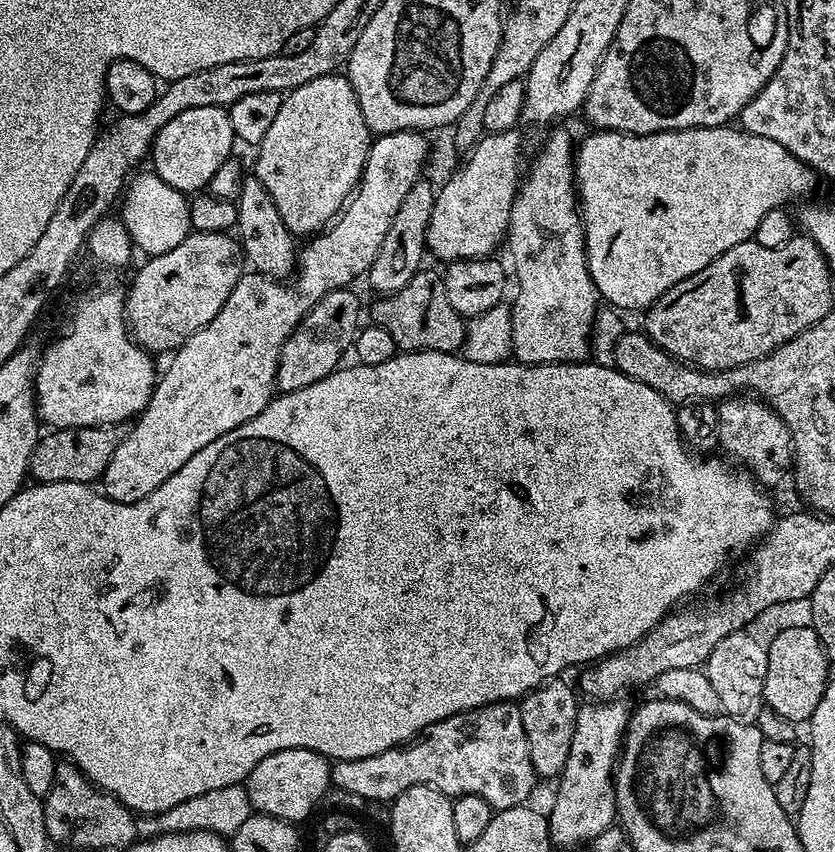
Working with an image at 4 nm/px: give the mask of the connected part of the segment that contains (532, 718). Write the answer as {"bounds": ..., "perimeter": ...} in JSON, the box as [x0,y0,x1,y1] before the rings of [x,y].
{"bounds":[518,678,580,777],"perimeter":[[[549,678],[545,684],[539,684],[531,692],[527,692],[518,704],[522,714],[522,730],[526,730],[526,742],[530,746],[530,762],[534,762],[534,770],[537,777],[559,777],[562,769],[566,766],[566,758],[570,758],[570,738],[574,738],[574,726],[576,715],[580,709],[578,692],[564,681],[564,678]]]}

